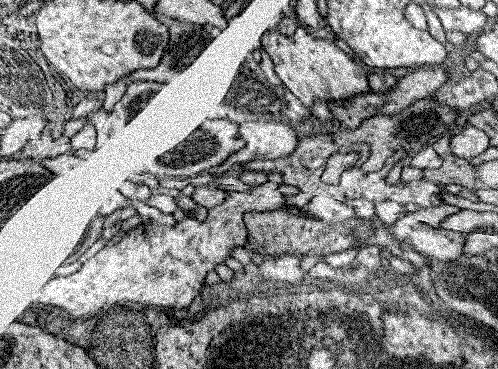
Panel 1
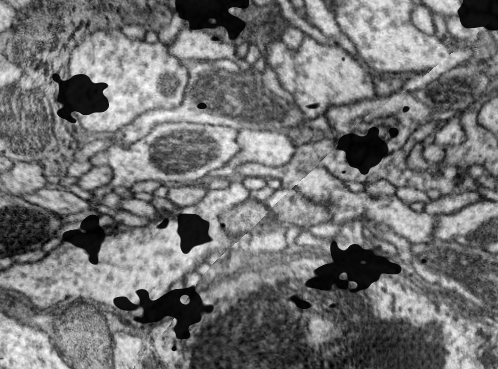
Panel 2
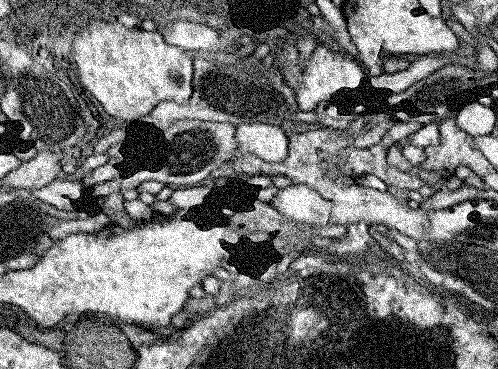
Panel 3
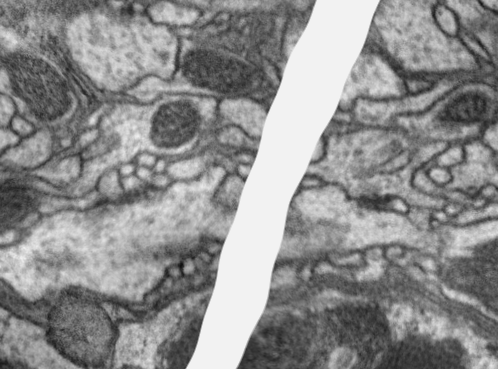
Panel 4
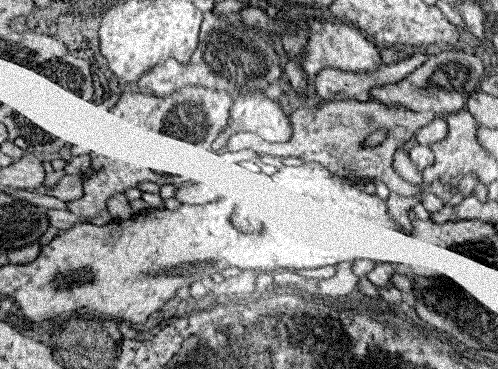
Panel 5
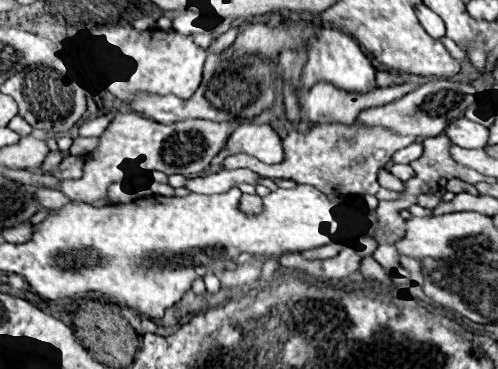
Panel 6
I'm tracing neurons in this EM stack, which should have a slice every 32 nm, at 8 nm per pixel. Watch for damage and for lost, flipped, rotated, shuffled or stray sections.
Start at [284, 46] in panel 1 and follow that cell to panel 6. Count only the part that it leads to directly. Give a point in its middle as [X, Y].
[337, 55]

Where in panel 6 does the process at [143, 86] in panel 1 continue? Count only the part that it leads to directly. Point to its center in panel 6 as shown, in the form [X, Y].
[134, 147]

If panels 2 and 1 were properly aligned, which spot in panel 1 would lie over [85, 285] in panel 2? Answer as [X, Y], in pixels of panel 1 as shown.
[120, 289]

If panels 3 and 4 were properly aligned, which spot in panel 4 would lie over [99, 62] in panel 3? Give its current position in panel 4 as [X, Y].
[85, 41]

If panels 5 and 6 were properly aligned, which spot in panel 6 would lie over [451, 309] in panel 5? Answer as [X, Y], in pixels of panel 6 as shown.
[456, 285]

